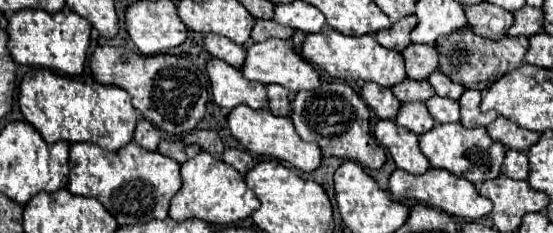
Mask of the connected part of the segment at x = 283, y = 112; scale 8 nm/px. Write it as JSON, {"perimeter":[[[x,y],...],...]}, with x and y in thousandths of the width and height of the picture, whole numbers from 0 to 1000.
{"perimeter":[[[490,361],[483,378],[483,403],[486,403],[486,472],[497,498],[523,498],[526,489],[526,429],[533,421],[533,403],[526,386]]]}

